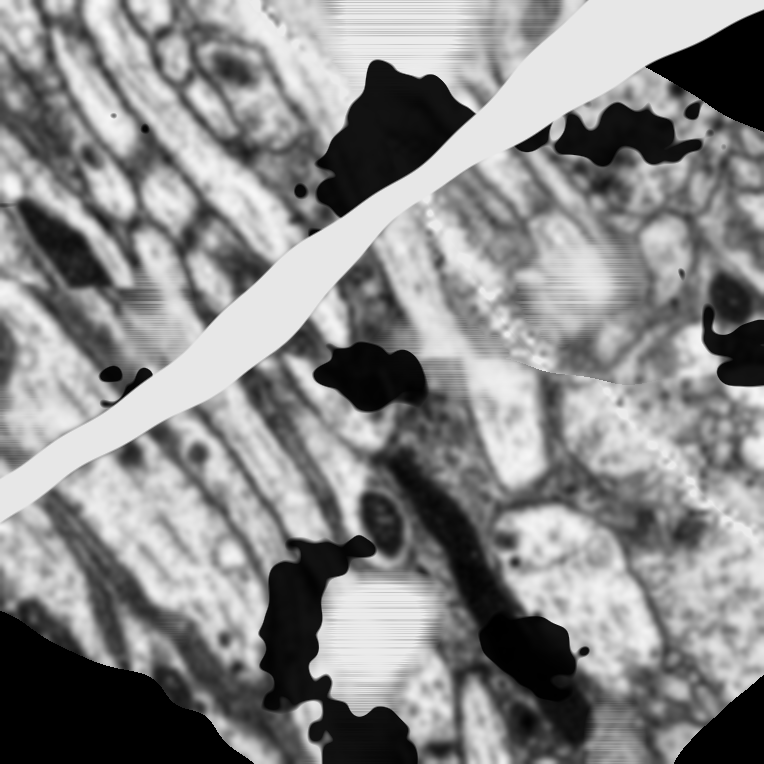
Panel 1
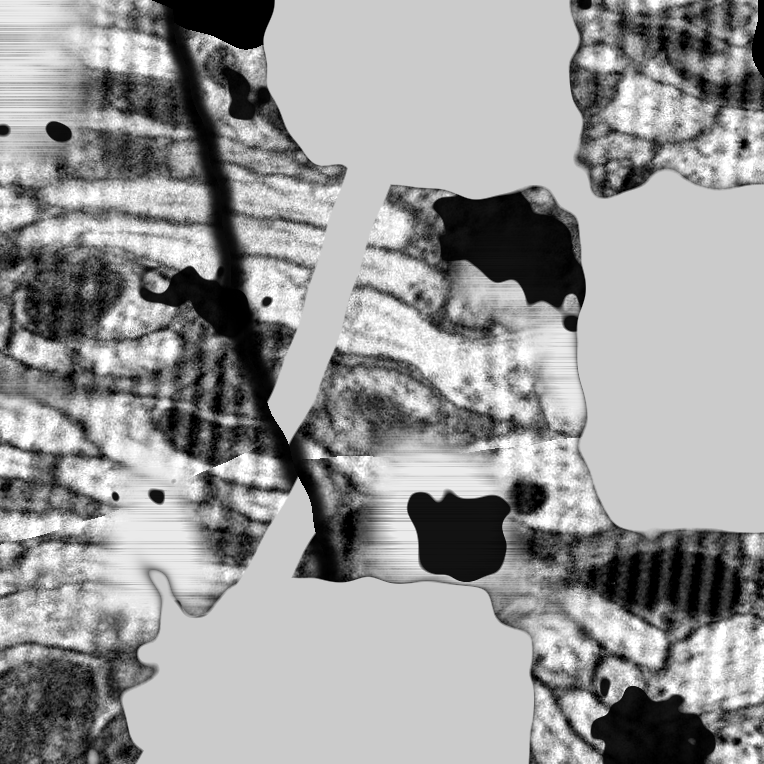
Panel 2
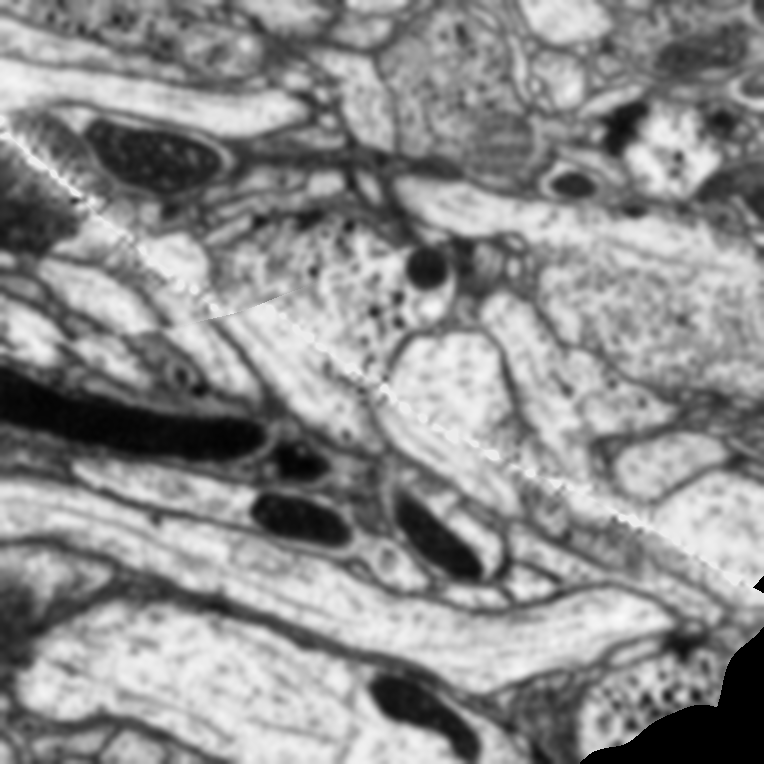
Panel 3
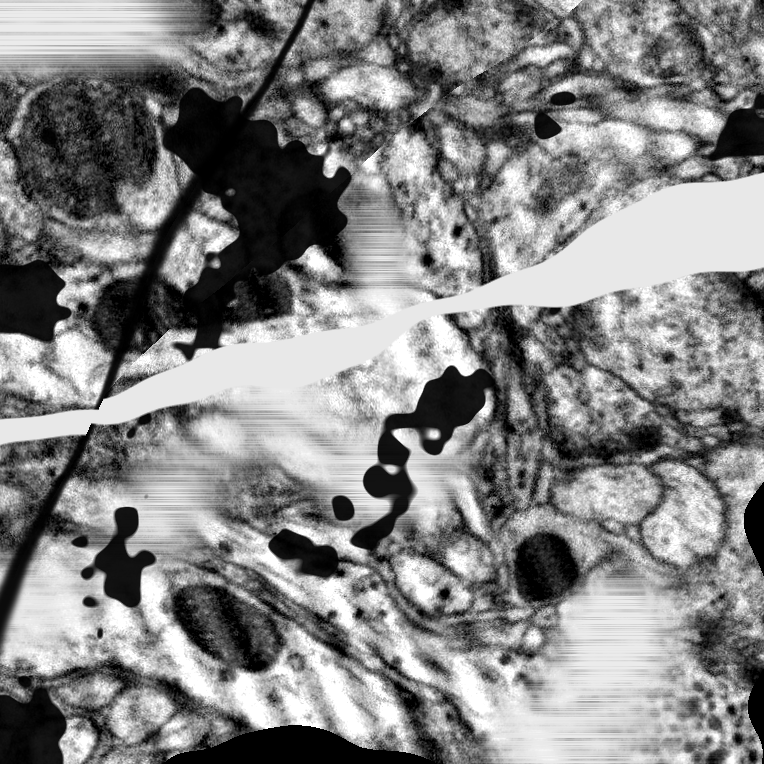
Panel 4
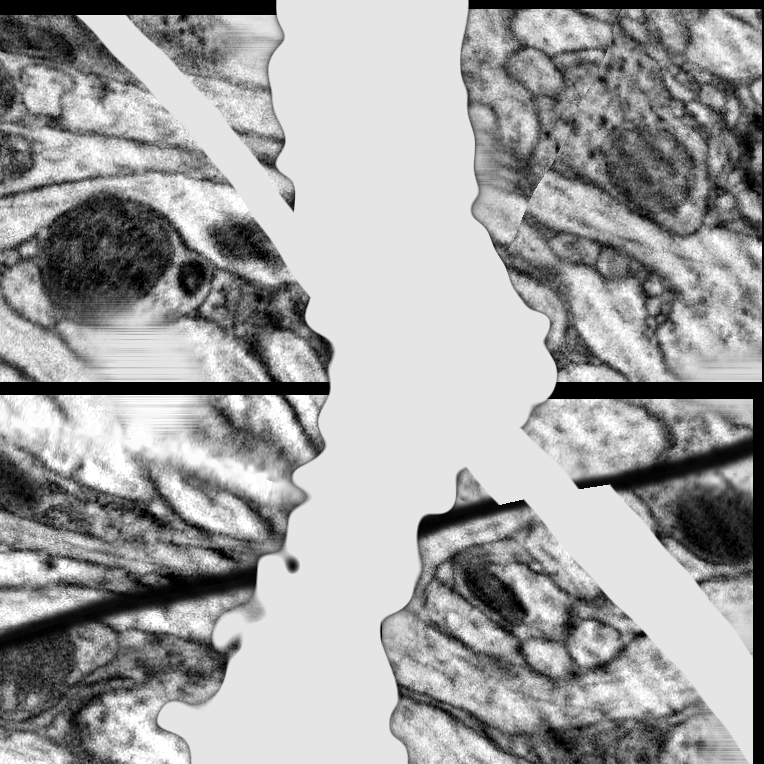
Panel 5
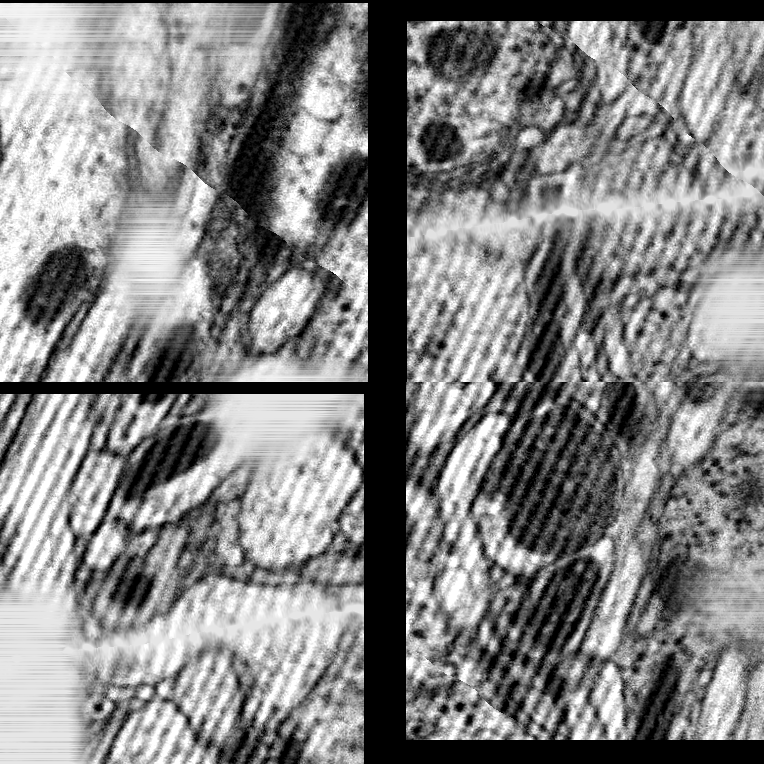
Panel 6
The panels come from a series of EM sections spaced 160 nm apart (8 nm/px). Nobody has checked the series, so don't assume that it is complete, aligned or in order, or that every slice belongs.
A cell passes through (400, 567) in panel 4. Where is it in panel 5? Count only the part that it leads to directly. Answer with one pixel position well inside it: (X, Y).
(550, 658)

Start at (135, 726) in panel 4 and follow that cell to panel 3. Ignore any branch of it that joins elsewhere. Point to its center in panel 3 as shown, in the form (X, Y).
(130, 753)

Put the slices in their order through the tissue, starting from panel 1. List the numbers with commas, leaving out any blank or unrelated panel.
1, 2, 5, 3, 6, 4

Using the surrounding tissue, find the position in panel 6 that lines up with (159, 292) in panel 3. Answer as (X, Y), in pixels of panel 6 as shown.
(429, 591)

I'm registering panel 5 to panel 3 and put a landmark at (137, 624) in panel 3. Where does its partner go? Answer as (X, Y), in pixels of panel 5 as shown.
(174, 671)

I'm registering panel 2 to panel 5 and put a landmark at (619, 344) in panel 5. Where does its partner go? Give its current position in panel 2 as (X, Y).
(512, 414)

